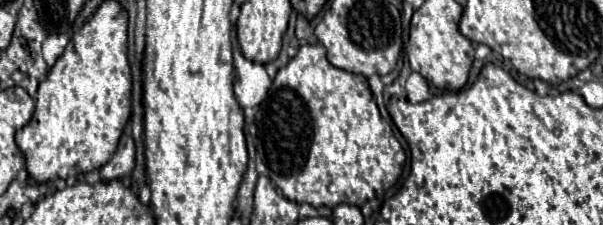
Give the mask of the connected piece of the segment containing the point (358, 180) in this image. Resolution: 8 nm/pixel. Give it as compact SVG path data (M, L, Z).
M320 43L302 45L298 55L278 71L268 99L262 103L262 143L268 177L274 185L290 201L308 203L312 207L336 207L342 203L360 207L388 191L398 181L407 159L389 122L381 116L368 81L362 75L330 65L326 49Z

